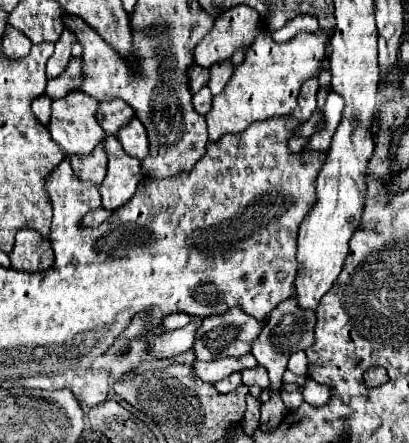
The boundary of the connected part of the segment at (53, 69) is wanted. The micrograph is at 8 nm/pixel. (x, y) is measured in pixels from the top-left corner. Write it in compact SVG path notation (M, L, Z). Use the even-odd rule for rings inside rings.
M65 30L65 32L61 34L61 38L57 40L57 44L55 44L53 56L51 56L49 62L47 62L47 70L45 70L47 80L57 78L57 76L61 76L61 74L65 72L65 68L67 68L67 64L69 64L69 58L71 58L71 48L73 48L73 44L75 44L73 34L69 34L69 30Z

